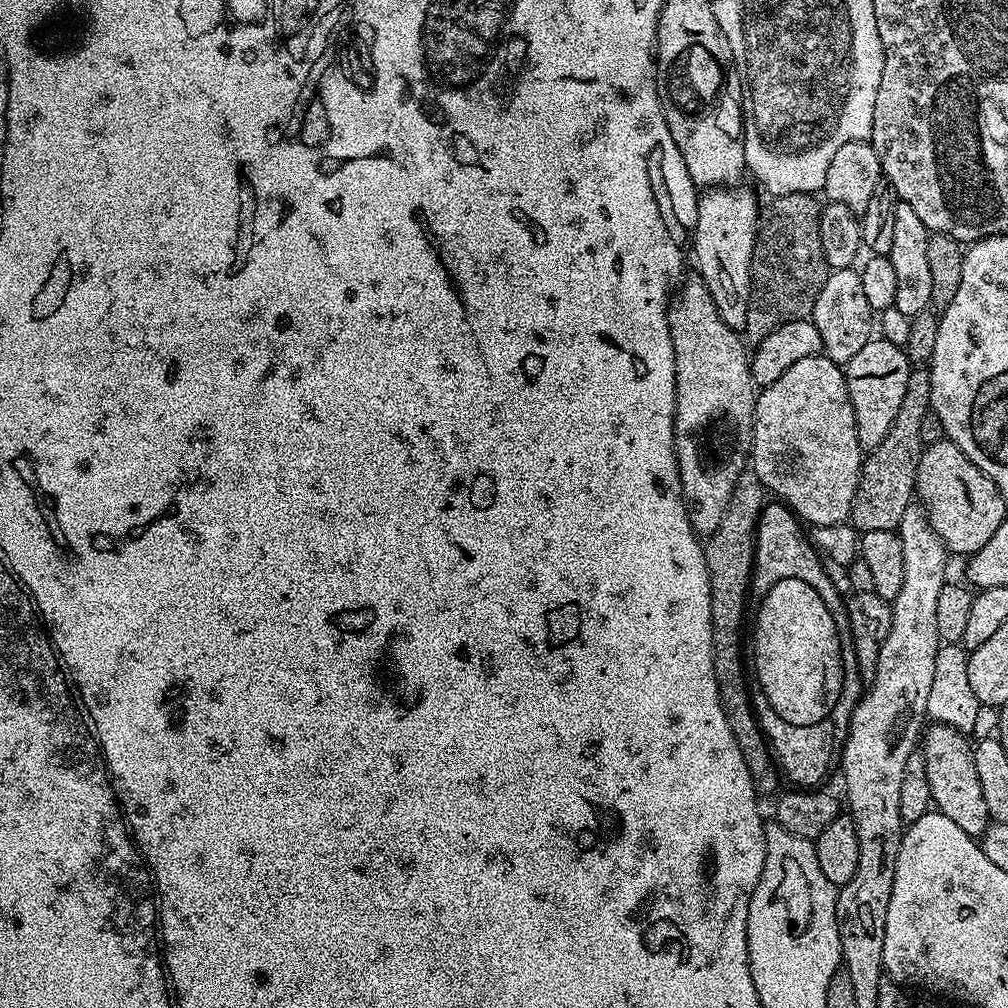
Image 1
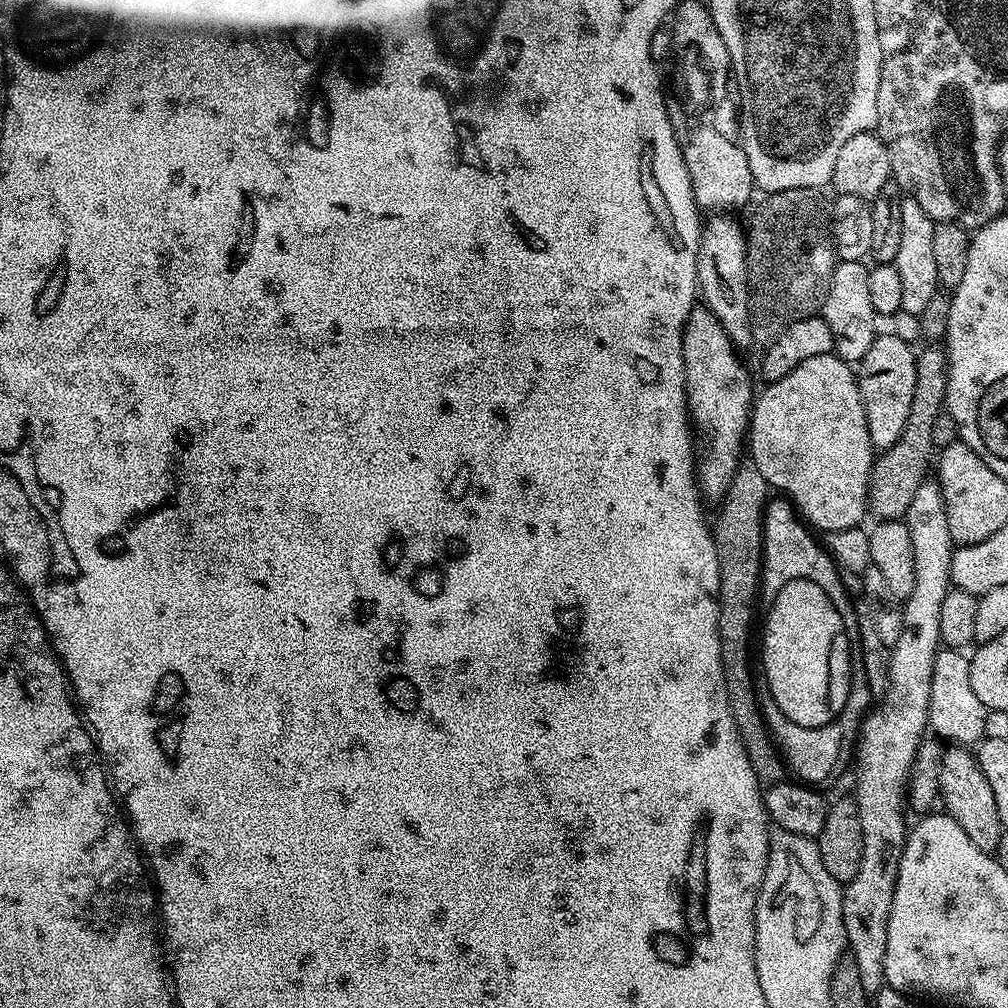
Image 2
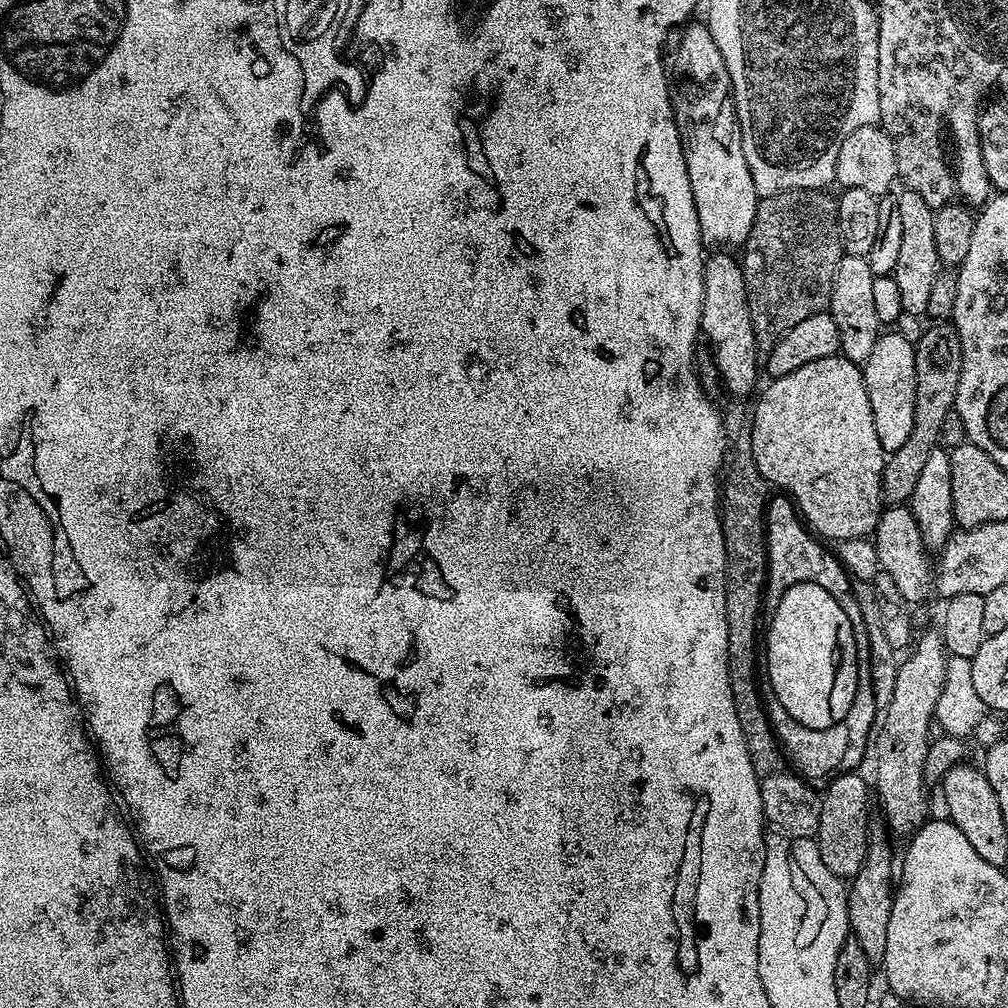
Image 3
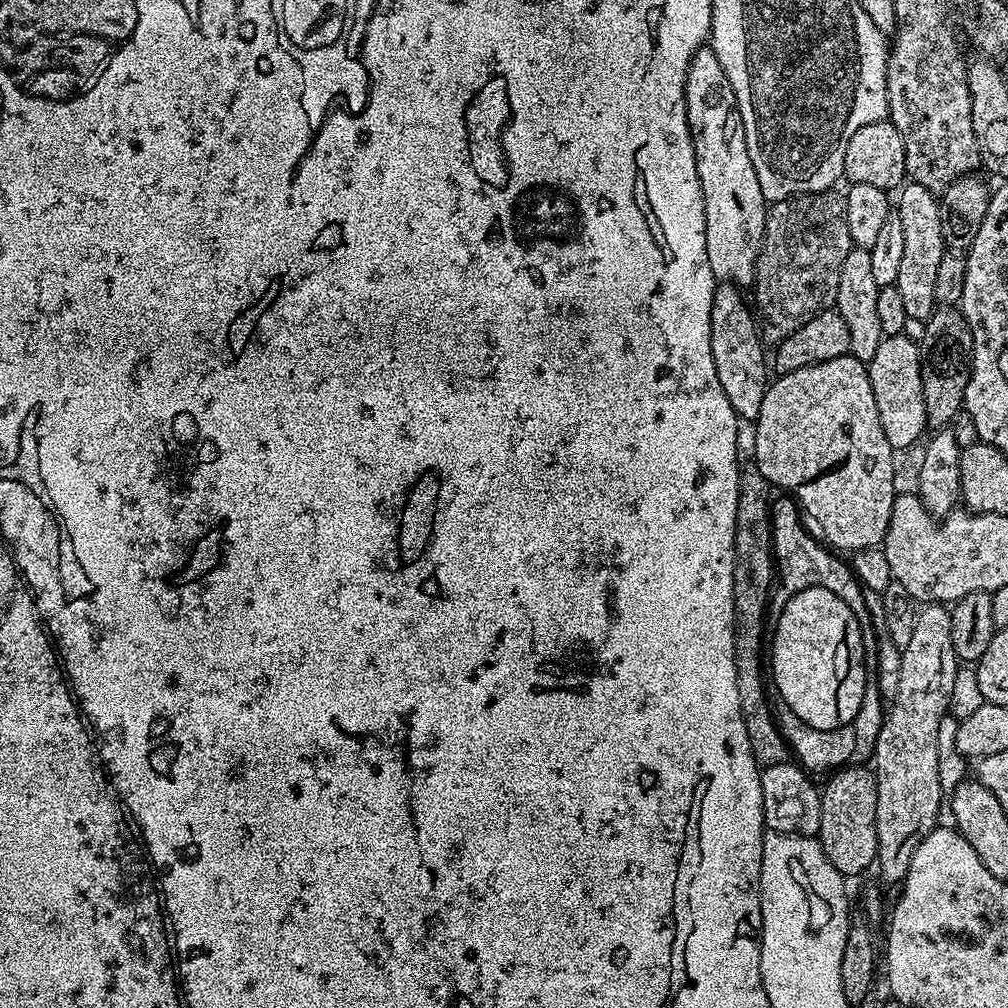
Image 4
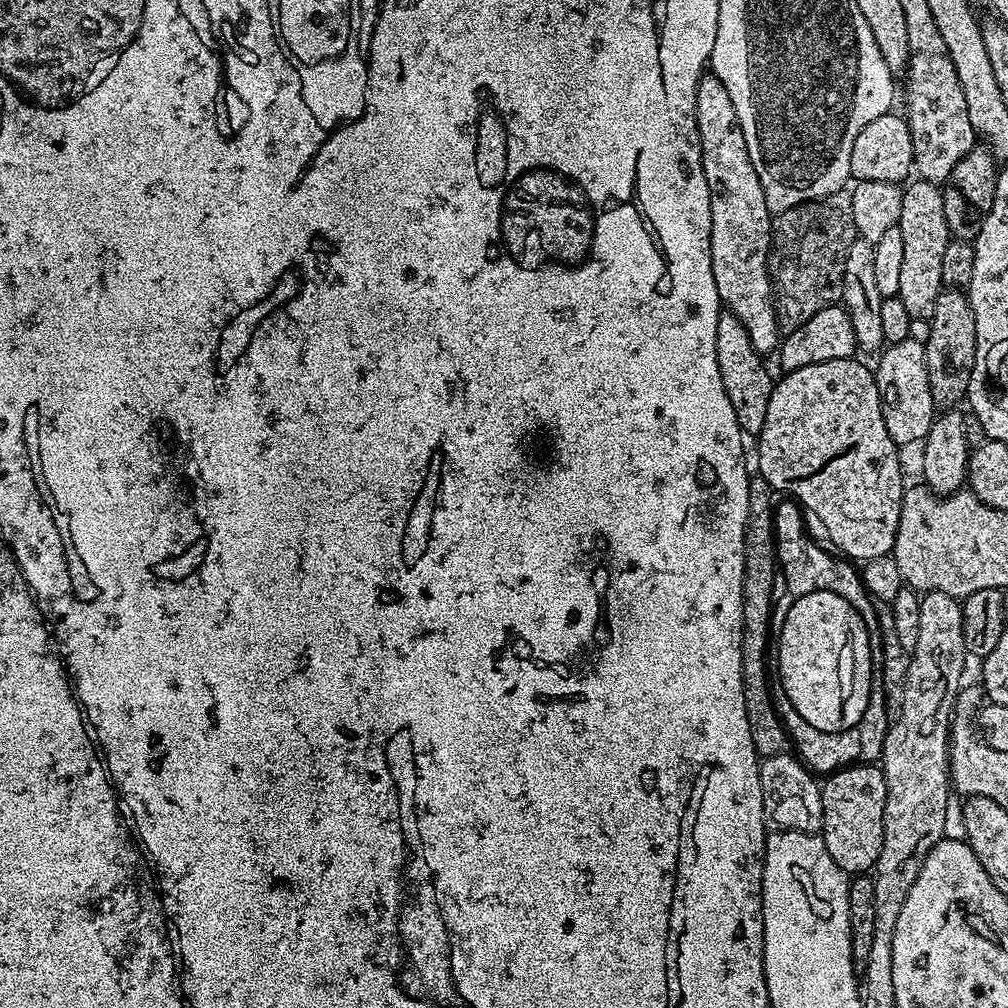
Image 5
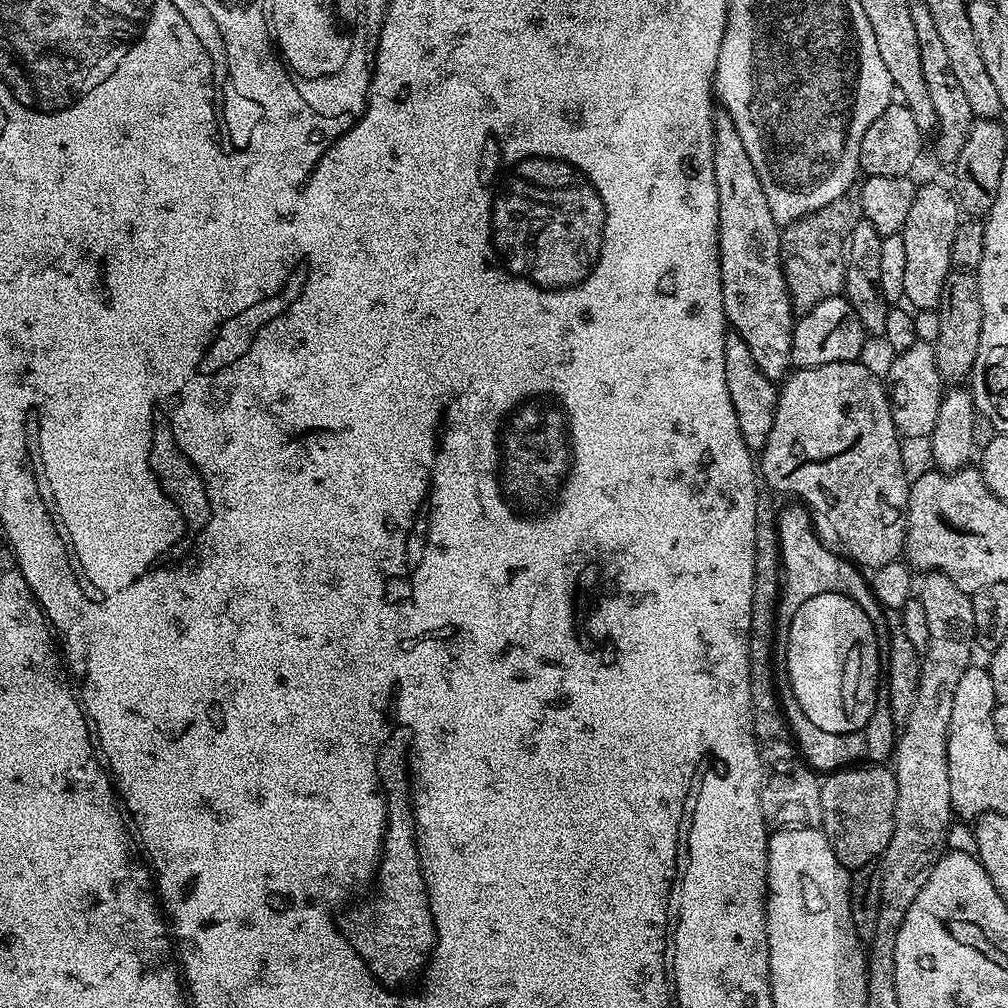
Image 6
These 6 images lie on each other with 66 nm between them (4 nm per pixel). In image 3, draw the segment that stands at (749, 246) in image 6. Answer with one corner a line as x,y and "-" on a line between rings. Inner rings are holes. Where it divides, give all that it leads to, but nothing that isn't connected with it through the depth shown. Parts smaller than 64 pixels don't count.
689,23
683,32
684,37
676,48
672,109
676,112
676,125
684,147
686,174
690,174
700,239
708,246
743,246
754,226
758,193
742,150
740,125
734,122
730,74
707,23

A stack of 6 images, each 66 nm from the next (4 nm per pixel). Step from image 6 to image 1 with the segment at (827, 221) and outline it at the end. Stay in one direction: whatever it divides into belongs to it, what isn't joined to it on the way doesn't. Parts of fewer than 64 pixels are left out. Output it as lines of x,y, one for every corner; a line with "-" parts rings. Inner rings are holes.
807,192
771,197
760,212
752,255
752,292
747,308
745,339
751,345
764,341
786,322
811,317
814,302
821,293
830,266
821,242
821,201

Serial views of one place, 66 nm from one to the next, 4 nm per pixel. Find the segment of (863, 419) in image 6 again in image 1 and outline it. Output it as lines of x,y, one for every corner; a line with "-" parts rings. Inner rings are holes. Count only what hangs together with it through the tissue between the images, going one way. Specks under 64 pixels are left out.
826,355
811,356
794,362
778,382
761,387
756,398
752,431
751,471
769,493
777,492
805,525
821,528
843,524
852,515
852,503
860,481
866,450
858,442
854,406
850,402
844,368

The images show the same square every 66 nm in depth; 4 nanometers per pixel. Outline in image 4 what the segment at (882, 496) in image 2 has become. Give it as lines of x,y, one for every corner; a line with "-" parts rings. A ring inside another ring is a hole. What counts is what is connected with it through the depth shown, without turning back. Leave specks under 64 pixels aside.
940,306
924,321
925,336
919,342
922,366
922,396
926,402
928,428
949,427
955,415
964,407
966,386
972,373
972,332
959,307

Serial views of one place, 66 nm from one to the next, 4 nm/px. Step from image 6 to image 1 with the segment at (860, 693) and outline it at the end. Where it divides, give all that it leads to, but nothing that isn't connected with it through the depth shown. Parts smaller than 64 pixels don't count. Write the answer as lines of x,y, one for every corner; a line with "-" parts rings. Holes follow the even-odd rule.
786,578
763,593
760,609
756,612
756,680
759,691
766,694
766,702
774,706
774,714
796,726
809,726
822,722
832,715
834,702
842,694
844,666
840,663
838,630
826,602
806,582
798,578

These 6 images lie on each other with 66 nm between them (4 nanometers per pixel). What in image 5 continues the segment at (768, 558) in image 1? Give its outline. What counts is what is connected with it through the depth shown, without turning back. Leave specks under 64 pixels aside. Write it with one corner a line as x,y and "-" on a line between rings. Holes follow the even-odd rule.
784,498
781,501
781,504
779,501
775,505
772,525
776,531
778,568
782,573
782,584
784,580
784,592
788,596
777,595
775,597
774,611
770,616
771,631
778,634
782,630
782,622
786,622
788,607
794,600
815,592
833,592
846,598
846,602
850,602
850,606
854,606
854,610
858,610
858,614
866,626
866,634
870,638
870,656
876,656
876,664
884,664
884,655
882,654
884,636
880,633
880,616
878,611
876,612
877,605
864,588
864,582
857,565
833,554
827,547
825,547
826,549
819,548
808,537
808,532
804,529
805,513
802,511
801,505
791,498

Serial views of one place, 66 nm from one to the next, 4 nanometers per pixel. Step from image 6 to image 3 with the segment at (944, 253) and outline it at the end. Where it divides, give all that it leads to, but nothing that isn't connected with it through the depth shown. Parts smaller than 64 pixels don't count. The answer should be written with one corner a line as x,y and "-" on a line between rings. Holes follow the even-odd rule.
907,190
901,193
896,196
896,201
898,202
898,214
902,221
902,247
898,249
898,266
894,275
902,297
902,310
923,317
930,306
930,293
934,287
934,278
942,271
938,258
938,246
934,246
936,213
926,202
926,198
922,198
922,194

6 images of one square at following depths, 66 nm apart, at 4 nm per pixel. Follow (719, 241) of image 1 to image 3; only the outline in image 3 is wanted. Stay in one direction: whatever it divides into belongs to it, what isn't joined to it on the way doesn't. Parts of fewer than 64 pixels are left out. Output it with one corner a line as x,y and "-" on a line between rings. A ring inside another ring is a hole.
716,250
704,261
704,305
700,319
700,331
703,339
708,339
712,346
712,354
716,358
716,368
724,379
724,384
736,396
748,396
755,393
756,375
762,372
756,352
754,330
751,326
750,306
747,305
746,282
743,280
743,270
737,257
727,256
727,251

